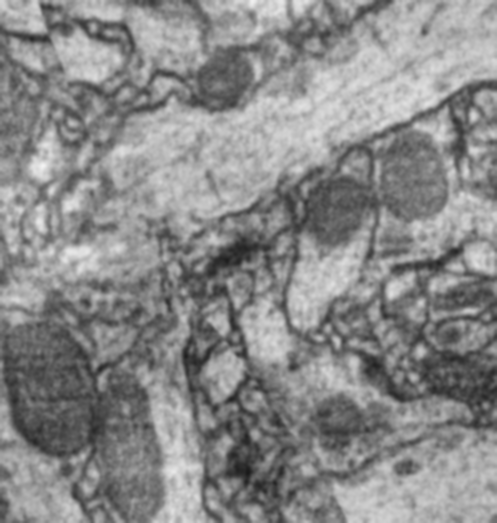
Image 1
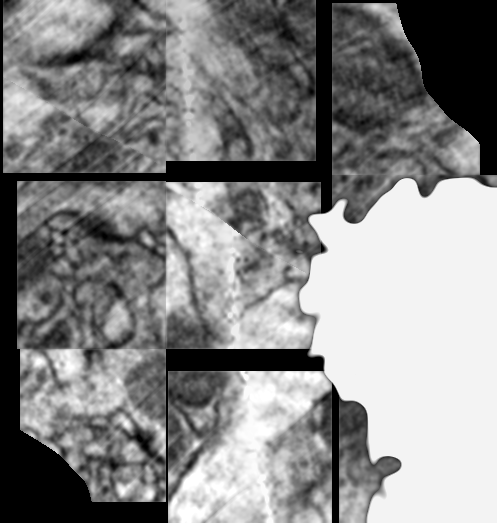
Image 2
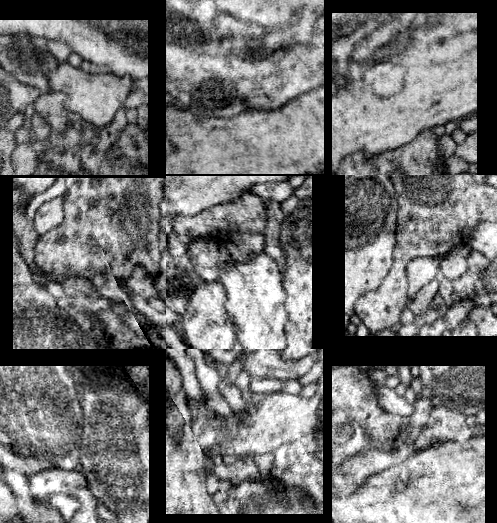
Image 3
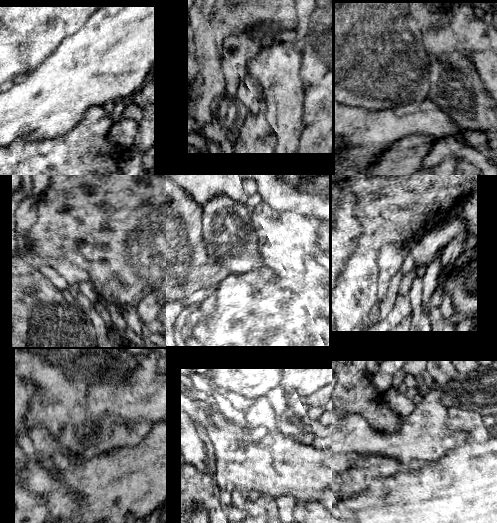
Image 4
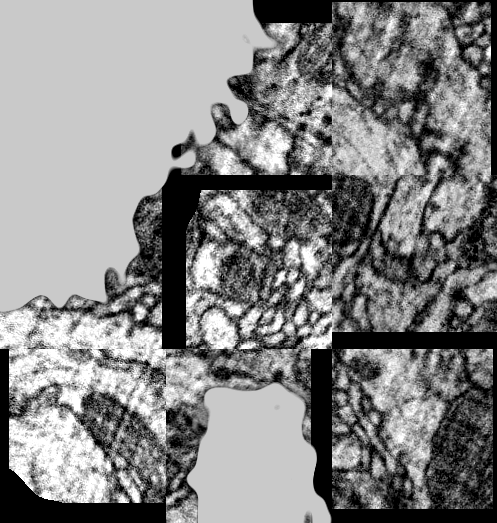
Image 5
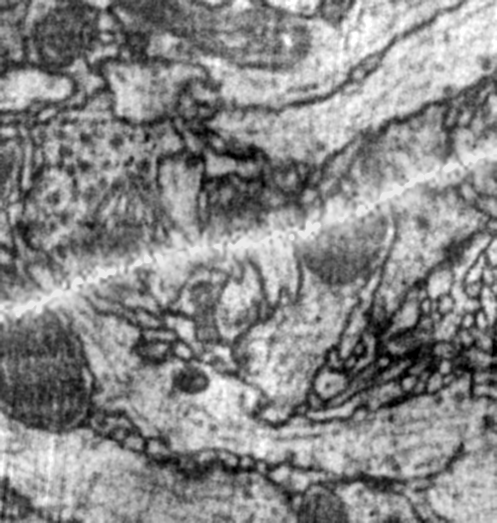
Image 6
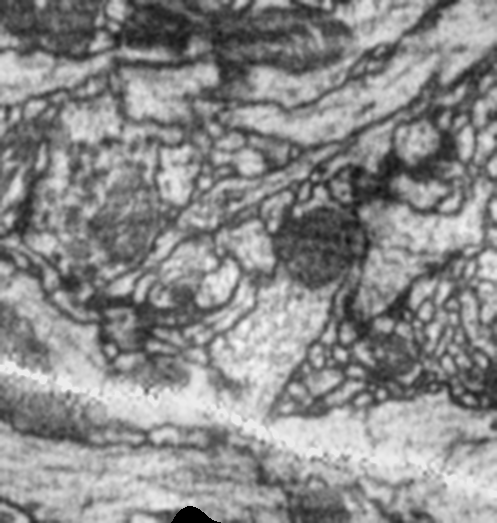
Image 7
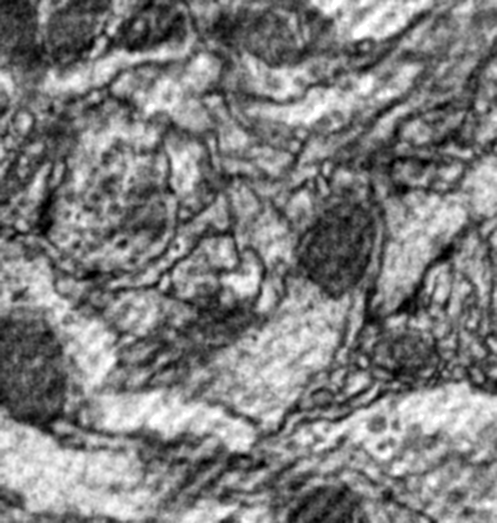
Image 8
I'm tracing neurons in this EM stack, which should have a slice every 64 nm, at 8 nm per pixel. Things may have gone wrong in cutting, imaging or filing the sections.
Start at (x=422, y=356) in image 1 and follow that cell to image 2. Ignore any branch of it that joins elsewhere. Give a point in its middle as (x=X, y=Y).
(x=62, y=268)

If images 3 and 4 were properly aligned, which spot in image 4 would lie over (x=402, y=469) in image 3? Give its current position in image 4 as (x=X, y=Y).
(x=419, y=470)

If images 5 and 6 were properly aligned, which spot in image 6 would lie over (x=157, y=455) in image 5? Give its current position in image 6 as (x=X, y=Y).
(x=193, y=42)

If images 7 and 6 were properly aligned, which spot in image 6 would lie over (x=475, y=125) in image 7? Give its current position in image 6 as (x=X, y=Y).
(x=471, y=125)

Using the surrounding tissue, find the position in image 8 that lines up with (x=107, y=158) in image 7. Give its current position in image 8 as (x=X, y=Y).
(x=121, y=163)

